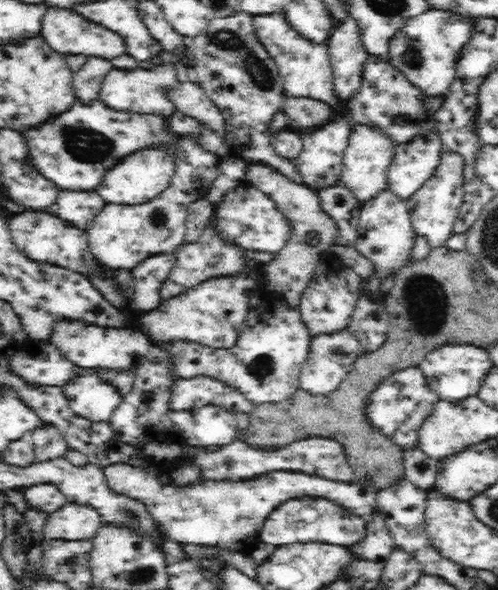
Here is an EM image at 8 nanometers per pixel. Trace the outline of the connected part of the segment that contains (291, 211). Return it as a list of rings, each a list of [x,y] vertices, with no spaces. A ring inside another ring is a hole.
[[[251,164],[250,169],[245,173],[246,182],[252,183],[253,186],[266,193],[268,197],[274,199],[281,207],[282,212],[293,223],[293,235],[290,242],[279,253],[275,254],[270,264],[261,267],[261,271],[269,278],[265,290],[279,293],[289,301],[290,305],[293,305],[293,308],[298,308],[301,296],[308,285],[312,283],[318,267],[322,265],[322,255],[328,252],[330,247],[341,243],[336,220],[328,212],[322,210],[318,190],[290,180],[270,165]]]

